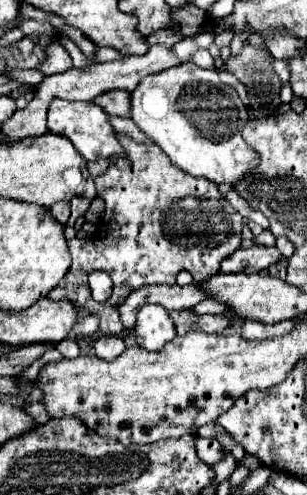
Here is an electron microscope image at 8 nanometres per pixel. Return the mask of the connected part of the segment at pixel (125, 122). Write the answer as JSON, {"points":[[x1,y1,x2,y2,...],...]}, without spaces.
{"points":[[109,116,109,122,111,122,111,126,113,126,113,130,115,130,115,132,123,132,123,134,131,136,131,138,133,138,133,140,137,140,137,142,147,142,147,140,143,138,143,134,139,134,139,128,137,128,129,118]]}

